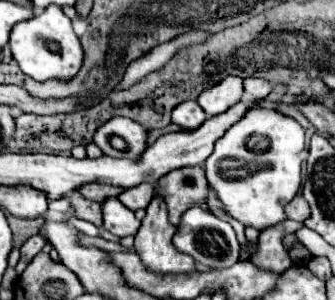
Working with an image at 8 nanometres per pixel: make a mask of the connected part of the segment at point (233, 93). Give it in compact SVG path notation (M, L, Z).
M227 76L223 82L203 88L197 102L205 110L207 116L217 116L237 104L243 94L243 80L239 76Z

